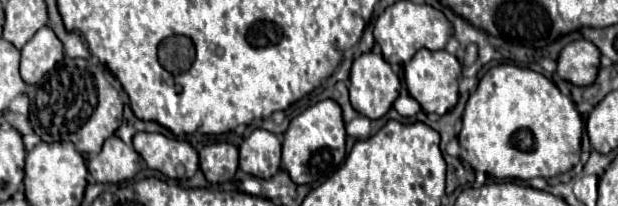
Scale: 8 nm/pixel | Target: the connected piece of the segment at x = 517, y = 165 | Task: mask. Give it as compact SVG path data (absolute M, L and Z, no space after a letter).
M496 65L480 79L478 89L470 95L462 117L462 131L458 135L462 147L462 161L472 169L494 175L498 179L534 179L554 177L570 171L580 161L584 123L576 111L574 101L562 95L560 89L542 73L516 65Z

